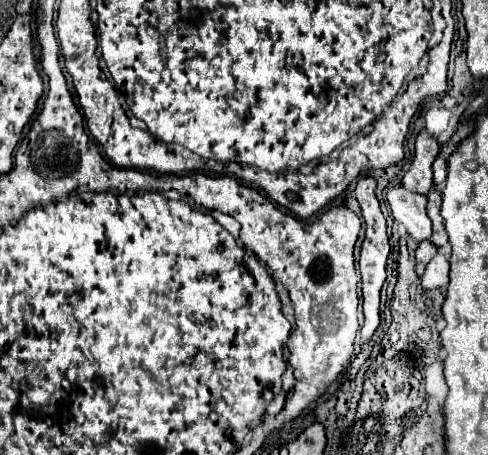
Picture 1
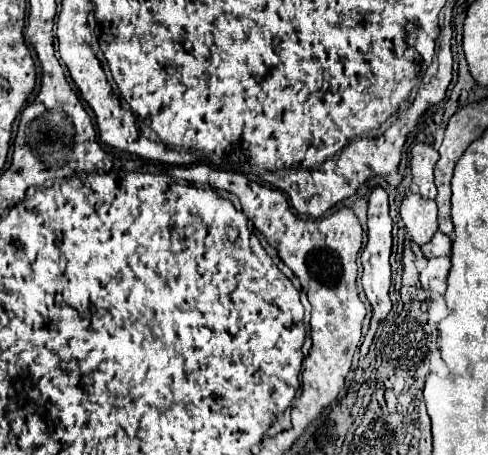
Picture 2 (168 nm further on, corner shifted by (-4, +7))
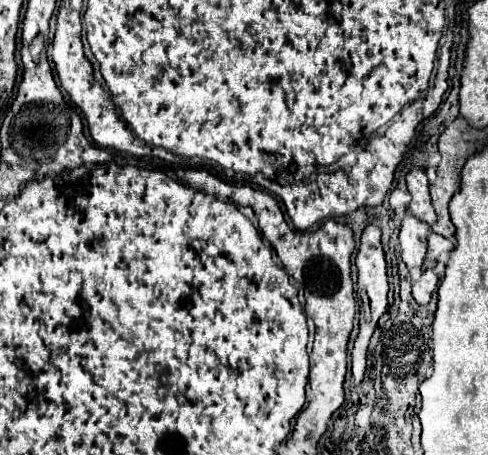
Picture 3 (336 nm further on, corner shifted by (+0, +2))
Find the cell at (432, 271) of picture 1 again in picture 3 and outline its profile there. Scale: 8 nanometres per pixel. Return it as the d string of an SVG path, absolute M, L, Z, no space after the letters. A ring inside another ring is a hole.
M425 270L421 274L421 278L413 282L413 298L419 304L427 304L431 300L431 294L437 288L437 282L439 282L439 278L435 276L435 272L433 270Z

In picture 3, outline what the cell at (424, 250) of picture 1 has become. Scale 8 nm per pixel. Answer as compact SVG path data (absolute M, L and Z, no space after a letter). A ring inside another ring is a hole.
M429 234L429 250L427 250L427 260L437 260L439 254L443 252L451 252L453 250L453 242L449 238L437 236L437 234Z

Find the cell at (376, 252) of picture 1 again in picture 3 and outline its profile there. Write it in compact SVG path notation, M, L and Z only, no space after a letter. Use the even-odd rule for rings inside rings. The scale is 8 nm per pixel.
M367 224L363 234L361 234L361 244L359 244L359 252L357 252L357 258L355 258L355 264L357 264L357 270L359 270L359 278L357 278L357 286L361 290L367 292L367 298L369 298L369 308L365 308L363 312L359 312L359 336L355 340L355 346L353 346L353 352L351 352L351 372L353 372L353 382L359 384L363 380L363 374L365 374L365 352L367 352L367 344L369 344L369 338L377 326L377 320L385 314L387 310L387 262L385 254L383 254L383 246L381 246L381 228L377 224Z

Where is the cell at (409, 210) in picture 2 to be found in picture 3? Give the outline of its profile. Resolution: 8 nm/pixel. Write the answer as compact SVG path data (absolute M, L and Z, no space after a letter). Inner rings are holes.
M405 214L399 228L399 242L401 242L401 258L407 264L407 268L421 266L427 252L427 234L431 232L431 226L427 222L421 222L419 218L413 218L413 214Z

